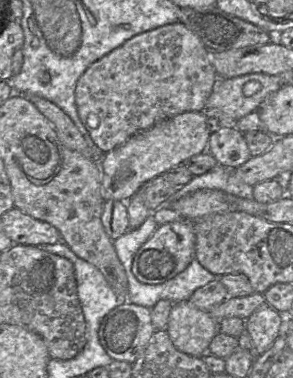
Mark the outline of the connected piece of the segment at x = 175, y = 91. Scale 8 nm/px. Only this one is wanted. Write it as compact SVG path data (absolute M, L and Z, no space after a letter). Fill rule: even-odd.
M177 21L137 34L93 62L76 83L77 112L98 150L107 152L162 120L184 112L205 111L217 79L211 53L197 34Z

